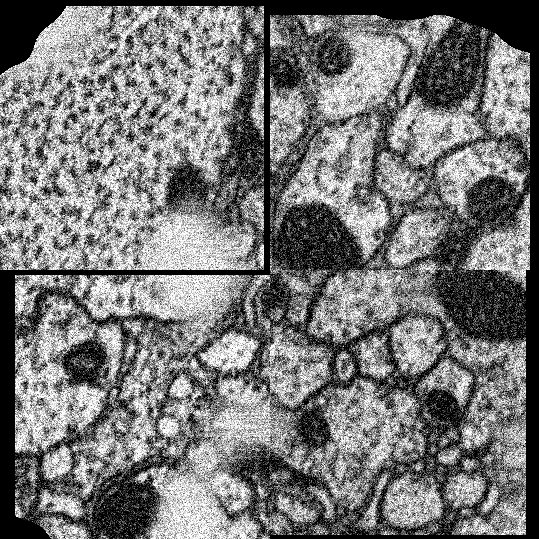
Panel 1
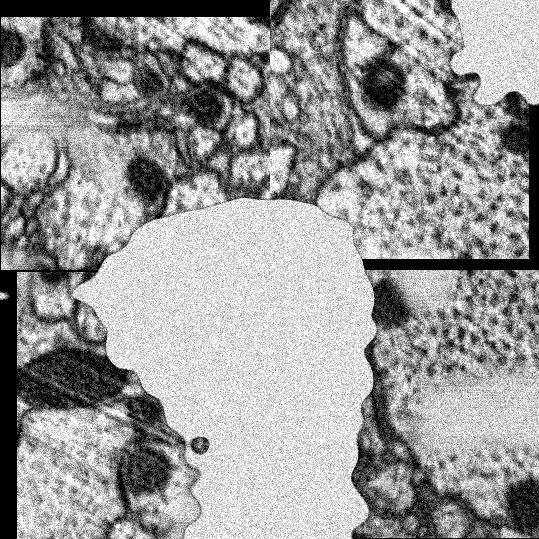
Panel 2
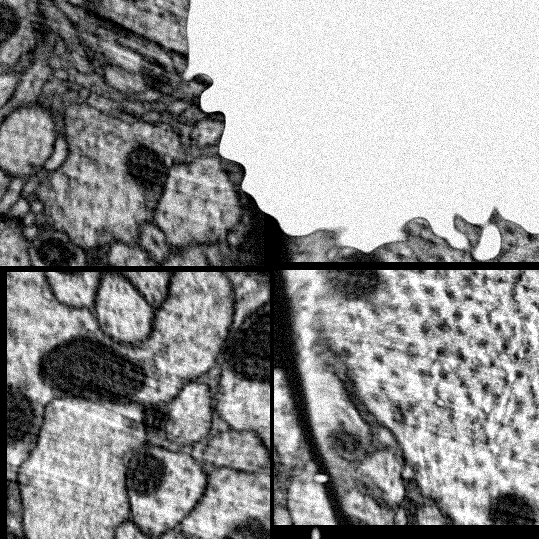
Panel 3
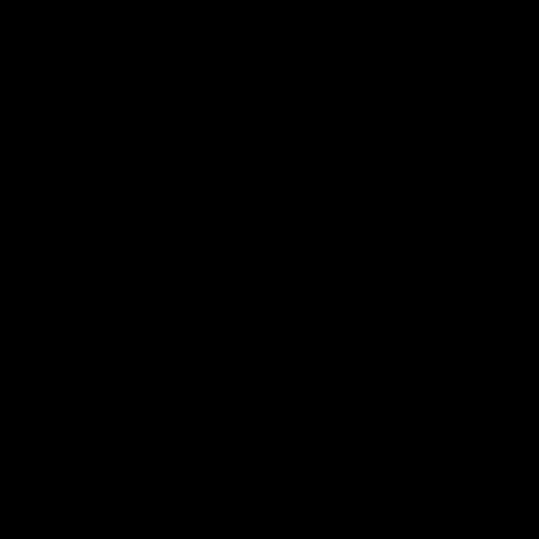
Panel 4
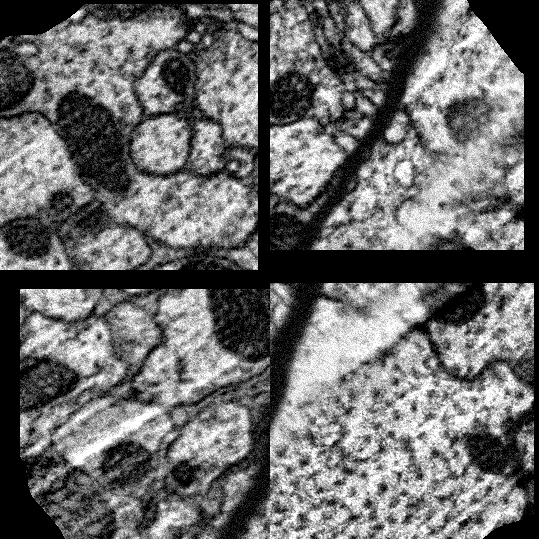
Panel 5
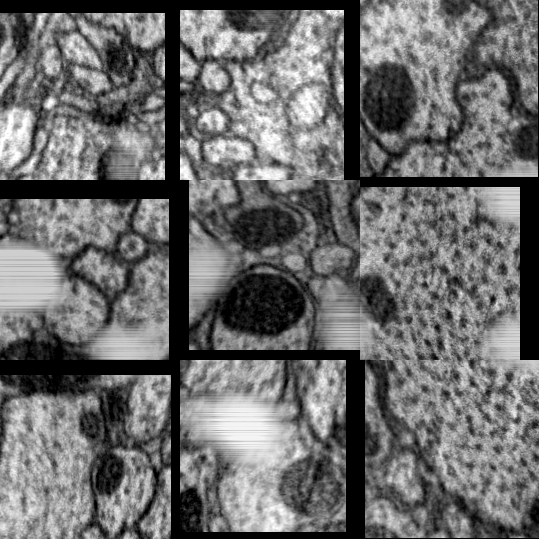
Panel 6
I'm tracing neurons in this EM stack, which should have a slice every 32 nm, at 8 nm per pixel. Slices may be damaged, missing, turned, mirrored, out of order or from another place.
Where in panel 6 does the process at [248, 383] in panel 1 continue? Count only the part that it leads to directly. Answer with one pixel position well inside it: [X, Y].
[228, 151]

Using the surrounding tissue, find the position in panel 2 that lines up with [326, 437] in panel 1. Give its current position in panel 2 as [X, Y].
[130, 175]

